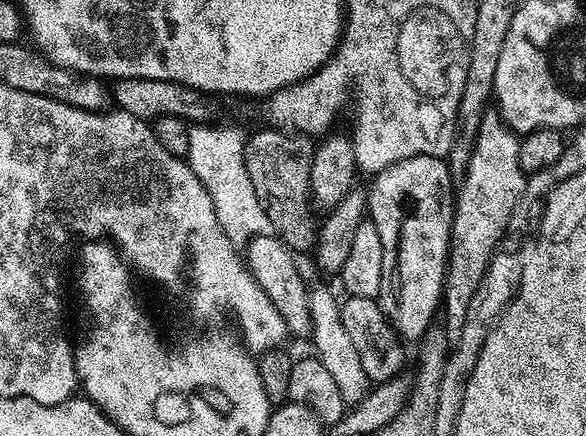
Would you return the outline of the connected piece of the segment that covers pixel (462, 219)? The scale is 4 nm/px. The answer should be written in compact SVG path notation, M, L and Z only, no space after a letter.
M497 110L486 111L483 122L479 122L479 134L471 154L465 179L460 181L453 209L453 235L449 242L449 262L445 270L443 293L443 327L450 341L457 341L463 330L463 318L467 318L467 306L471 294L479 290L483 274L487 270L493 251L505 234L511 214L521 201L527 173L519 166L518 133L508 128Z

